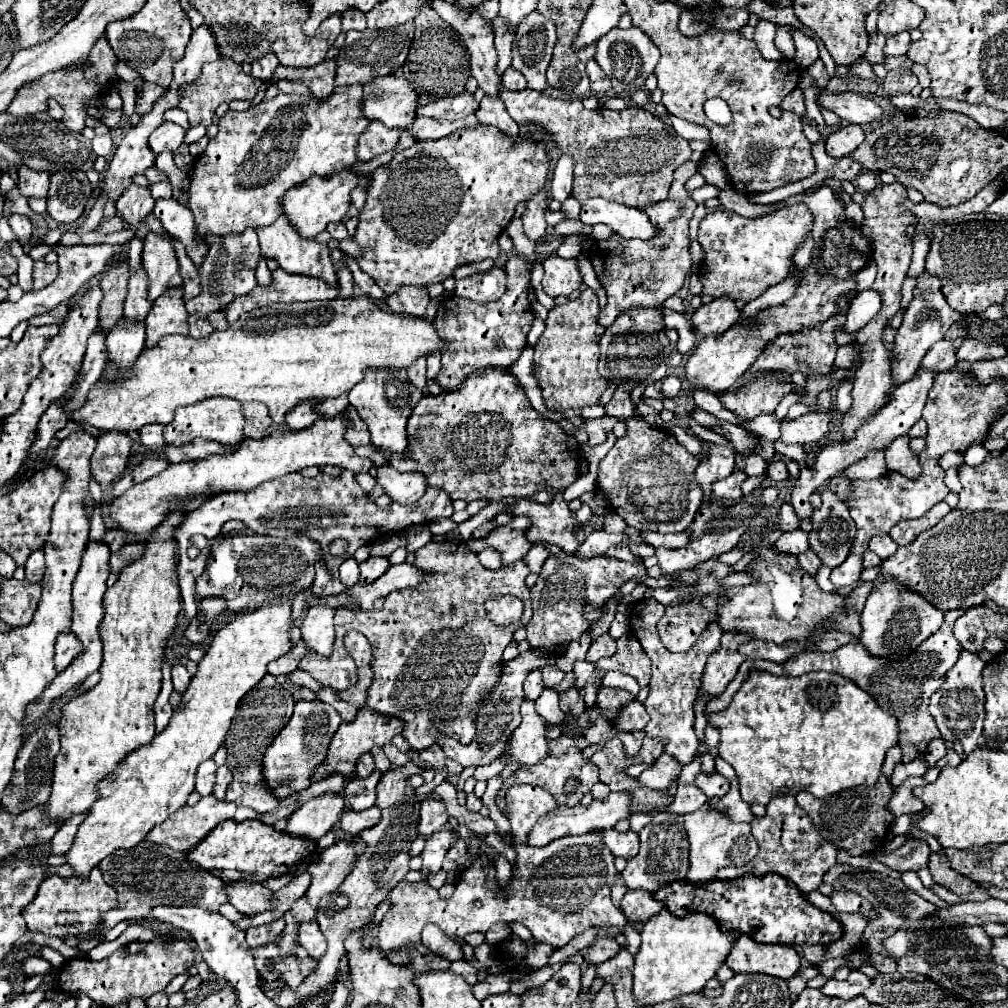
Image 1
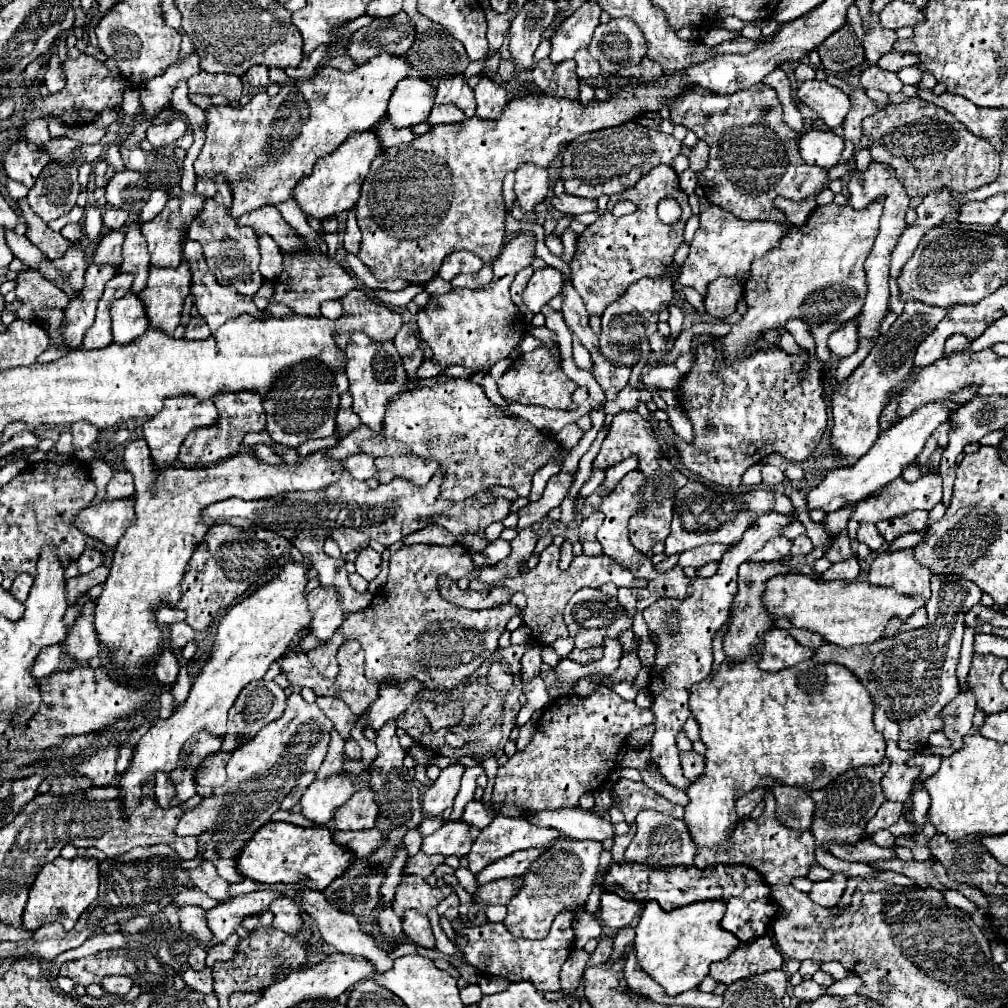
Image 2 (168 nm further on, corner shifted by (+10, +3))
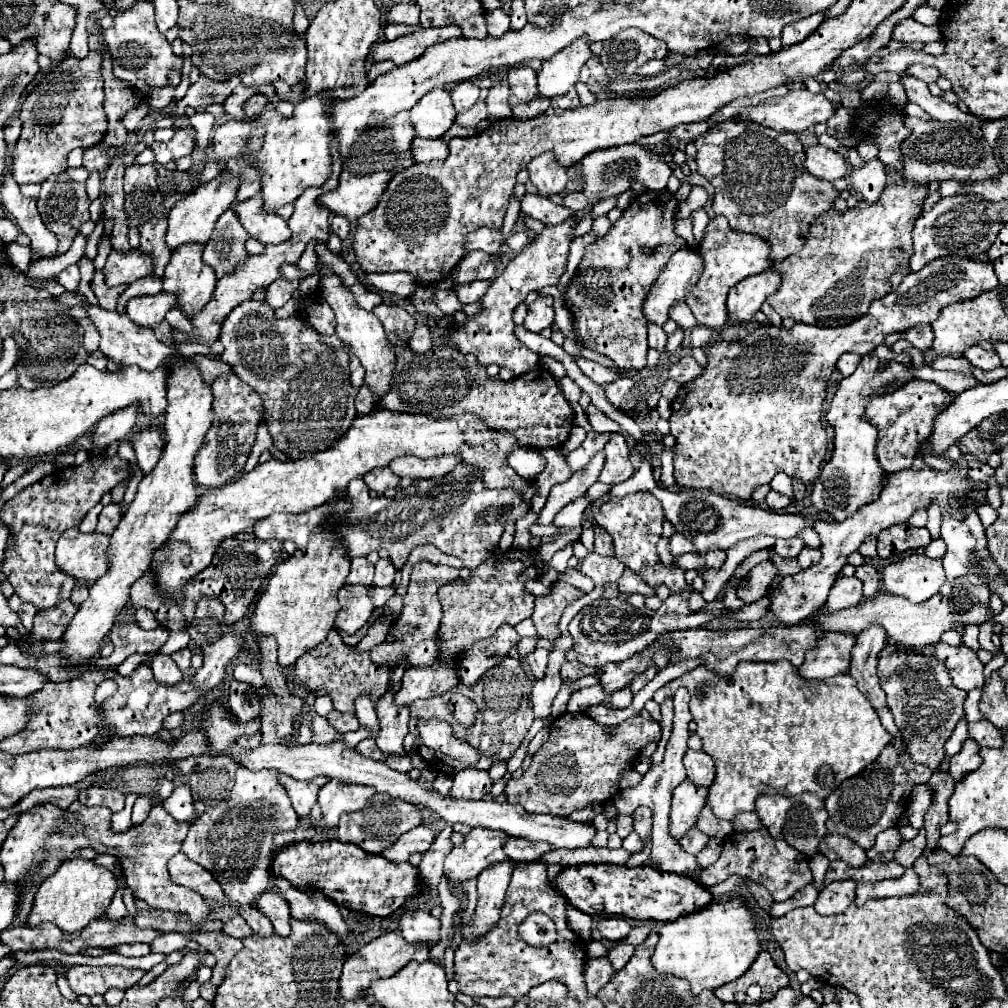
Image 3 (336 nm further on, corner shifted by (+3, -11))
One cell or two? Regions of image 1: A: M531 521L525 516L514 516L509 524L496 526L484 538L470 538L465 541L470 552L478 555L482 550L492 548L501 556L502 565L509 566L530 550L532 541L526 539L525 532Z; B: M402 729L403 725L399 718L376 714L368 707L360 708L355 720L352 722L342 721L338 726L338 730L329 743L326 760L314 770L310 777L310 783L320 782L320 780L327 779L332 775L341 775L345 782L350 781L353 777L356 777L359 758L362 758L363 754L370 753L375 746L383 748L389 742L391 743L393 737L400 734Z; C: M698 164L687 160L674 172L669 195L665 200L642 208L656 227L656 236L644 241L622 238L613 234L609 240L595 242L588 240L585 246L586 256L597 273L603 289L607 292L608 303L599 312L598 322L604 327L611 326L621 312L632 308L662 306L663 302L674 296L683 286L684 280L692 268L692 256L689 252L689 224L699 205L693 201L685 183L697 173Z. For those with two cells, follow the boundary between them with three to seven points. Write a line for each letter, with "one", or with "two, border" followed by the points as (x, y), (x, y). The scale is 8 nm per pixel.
A: one
B: one
C: one

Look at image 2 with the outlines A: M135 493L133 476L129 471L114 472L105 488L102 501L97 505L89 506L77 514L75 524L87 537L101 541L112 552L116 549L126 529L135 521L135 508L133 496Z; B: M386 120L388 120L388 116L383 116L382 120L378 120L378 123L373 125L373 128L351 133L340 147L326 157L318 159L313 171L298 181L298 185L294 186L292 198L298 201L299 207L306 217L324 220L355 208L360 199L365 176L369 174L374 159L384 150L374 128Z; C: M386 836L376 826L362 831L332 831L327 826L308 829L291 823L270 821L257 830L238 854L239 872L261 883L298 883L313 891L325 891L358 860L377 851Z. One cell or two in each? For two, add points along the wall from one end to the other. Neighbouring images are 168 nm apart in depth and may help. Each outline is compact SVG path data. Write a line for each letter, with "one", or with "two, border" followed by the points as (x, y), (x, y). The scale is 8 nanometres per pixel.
A: two, border (132, 498), (117, 499), (102, 501)
B: one
C: two, border (334, 831), (333, 839), (349, 848), (358, 857)

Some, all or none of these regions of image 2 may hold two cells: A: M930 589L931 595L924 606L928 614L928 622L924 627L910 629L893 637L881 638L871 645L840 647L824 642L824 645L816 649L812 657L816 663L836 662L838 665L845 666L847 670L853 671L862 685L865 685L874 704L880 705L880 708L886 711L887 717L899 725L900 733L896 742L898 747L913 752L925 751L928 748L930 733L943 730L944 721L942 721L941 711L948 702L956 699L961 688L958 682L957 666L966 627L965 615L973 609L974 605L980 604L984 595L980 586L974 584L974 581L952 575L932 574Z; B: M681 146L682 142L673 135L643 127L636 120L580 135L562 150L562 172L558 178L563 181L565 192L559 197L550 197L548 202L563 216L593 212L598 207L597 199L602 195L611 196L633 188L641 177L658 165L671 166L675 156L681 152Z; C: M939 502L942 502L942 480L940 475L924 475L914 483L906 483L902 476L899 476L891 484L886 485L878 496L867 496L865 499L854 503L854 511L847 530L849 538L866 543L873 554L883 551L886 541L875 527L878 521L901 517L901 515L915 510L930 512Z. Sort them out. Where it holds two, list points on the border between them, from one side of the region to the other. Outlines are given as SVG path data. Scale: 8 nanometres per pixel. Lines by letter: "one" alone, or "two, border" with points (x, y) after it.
A: one
B: two, border (565, 192), (581, 197), (596, 200)
C: two, border (874, 524), (863, 522), (856, 529), (856, 539)

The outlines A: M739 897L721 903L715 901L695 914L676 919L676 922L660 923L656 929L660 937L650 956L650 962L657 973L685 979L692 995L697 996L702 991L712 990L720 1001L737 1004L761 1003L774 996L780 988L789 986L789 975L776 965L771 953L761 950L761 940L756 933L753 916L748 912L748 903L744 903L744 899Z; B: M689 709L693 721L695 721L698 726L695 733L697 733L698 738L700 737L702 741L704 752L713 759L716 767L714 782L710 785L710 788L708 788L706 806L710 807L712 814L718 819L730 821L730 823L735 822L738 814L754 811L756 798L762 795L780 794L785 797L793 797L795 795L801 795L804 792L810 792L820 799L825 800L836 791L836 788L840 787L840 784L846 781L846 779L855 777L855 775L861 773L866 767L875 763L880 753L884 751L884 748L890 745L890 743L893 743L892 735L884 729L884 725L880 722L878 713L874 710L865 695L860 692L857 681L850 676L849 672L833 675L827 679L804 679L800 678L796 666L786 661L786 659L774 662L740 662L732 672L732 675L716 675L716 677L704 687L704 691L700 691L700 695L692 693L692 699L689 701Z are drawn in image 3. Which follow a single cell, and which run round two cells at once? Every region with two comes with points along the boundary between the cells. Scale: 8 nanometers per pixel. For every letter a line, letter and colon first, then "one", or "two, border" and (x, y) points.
A: two, border (760, 949), (751, 965), (741, 975), (733, 981), (718, 986), (713, 991)
B: one

